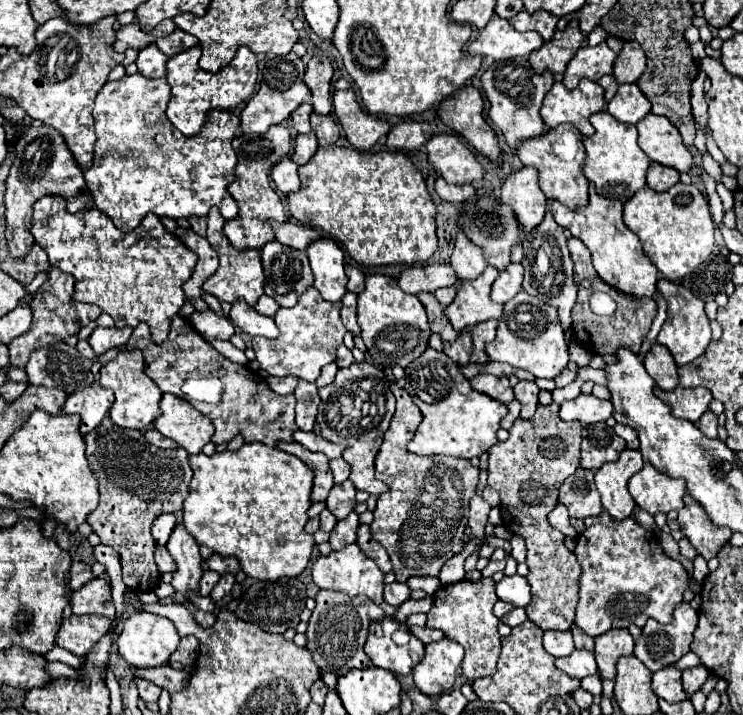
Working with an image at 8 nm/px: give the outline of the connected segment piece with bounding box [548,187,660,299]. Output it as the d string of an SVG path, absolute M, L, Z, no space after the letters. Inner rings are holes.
M590 187L590 201L586 207L570 211L568 207L548 201L548 209L554 213L554 219L568 229L574 237L578 237L592 253L592 263L596 273L604 283L610 287L616 287L616 291L626 293L630 297L654 297L656 293L656 281L660 279L660 273L652 265L652 261L644 255L642 245L638 237L628 231L628 227L622 223L622 203L618 199L602 197Z

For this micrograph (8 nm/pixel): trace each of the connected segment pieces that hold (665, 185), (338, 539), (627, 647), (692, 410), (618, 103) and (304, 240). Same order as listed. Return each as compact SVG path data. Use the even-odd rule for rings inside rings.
M650 163L648 169L648 187L654 191L668 191L672 185L680 181L680 173L672 167L664 167L660 163Z
M350 513L346 519L338 521L336 527L330 533L330 545L334 551L340 551L342 547L350 545L356 541L356 529L358 529L360 521L358 521L358 513Z
M614 629L600 637L596 637L596 663L600 669L600 675L606 679L616 677L616 661L624 655L632 655L634 651L634 639L628 633L628 629Z
M656 387L654 391L664 403L668 403L672 407L676 417L684 417L692 423L698 423L700 415L708 409L708 403L712 401L710 391L704 387L696 387L696 389L676 387L674 391L662 391Z
M636 83L620 85L618 93L608 105L608 113L622 123L636 125L650 113L650 101L644 97L644 93L638 89Z
M290 221L286 223L272 223L272 229L276 233L276 241L282 245L288 245L292 249L308 249L308 245L316 239L320 239L320 233L312 227L294 225Z

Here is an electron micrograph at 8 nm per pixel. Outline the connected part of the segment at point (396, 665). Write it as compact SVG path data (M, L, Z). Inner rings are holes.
M382 619L382 633L376 633L376 623L370 625L370 633L366 639L366 655L372 659L376 667L388 669L394 675L408 675L416 663L424 657L424 643L416 637L410 637L406 645L396 645L392 641L392 633L402 629L402 623L394 619Z

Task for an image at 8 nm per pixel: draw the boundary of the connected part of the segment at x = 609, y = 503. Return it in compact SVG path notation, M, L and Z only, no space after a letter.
M624 449L618 461L604 463L596 471L596 487L602 495L602 507L614 519L628 519L636 507L634 499L628 493L628 479L642 469L644 461L640 451Z

